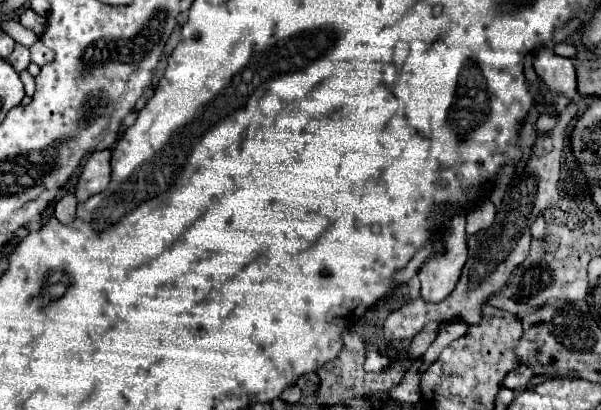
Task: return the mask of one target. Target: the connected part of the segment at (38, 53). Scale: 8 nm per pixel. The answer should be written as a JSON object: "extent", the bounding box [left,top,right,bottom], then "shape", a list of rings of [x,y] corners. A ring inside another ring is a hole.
{"extent":[30,40,54,66],"shape":[[[36,40],[32,46],[30,46],[30,58],[32,58],[32,62],[36,62],[38,66],[44,66],[44,64],[48,64],[52,58],[54,58],[54,52],[50,52],[50,48],[46,48],[44,44],[42,44],[42,40]]]}

